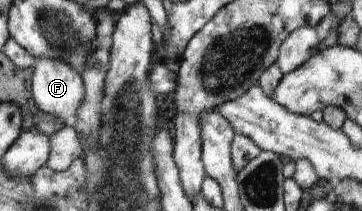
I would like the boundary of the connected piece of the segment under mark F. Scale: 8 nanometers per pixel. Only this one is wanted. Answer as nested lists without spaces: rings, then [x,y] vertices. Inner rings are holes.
[[[36,59],[34,72],[31,77],[31,92],[37,108],[68,124],[76,124],[80,108],[87,98],[87,86],[83,76],[76,72],[68,62],[62,60]]]

